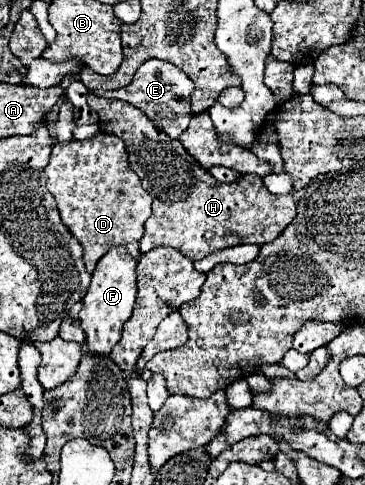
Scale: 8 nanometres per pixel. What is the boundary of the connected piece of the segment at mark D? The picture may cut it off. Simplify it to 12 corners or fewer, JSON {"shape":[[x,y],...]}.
{"shape":[[121,139],[57,143],[45,167],[93,273],[141,257],[151,195]]}

